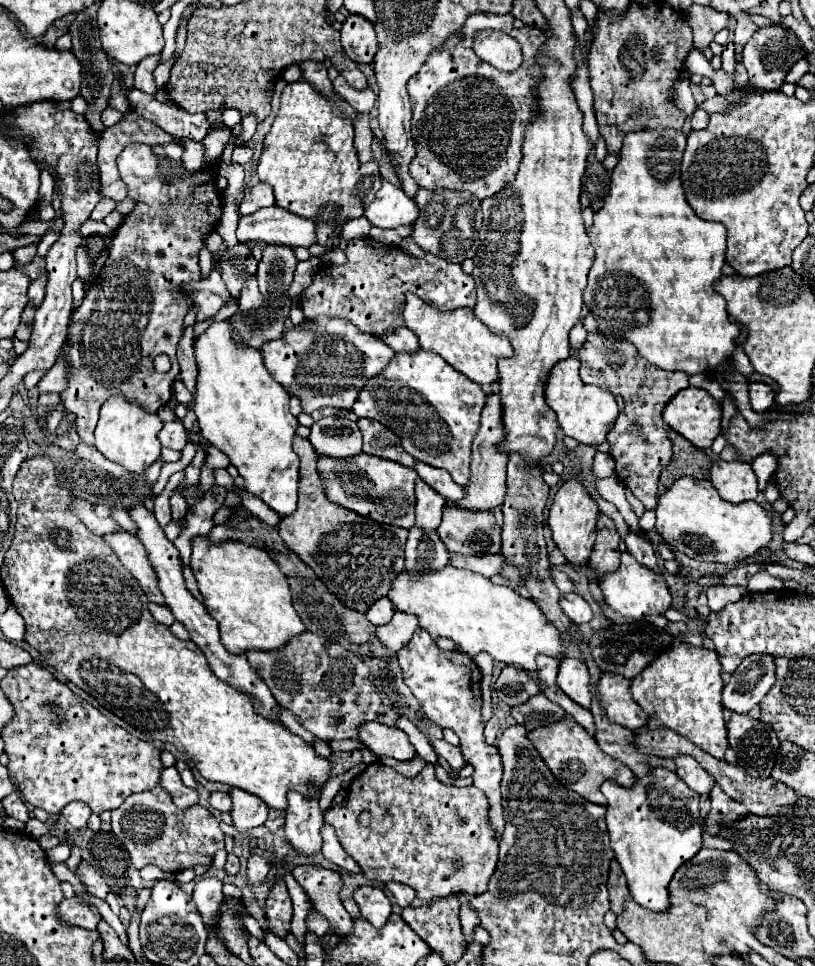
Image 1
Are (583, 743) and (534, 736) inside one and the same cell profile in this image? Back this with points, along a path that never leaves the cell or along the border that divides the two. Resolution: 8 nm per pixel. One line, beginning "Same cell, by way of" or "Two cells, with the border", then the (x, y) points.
Same cell, by way of (583, 747)

